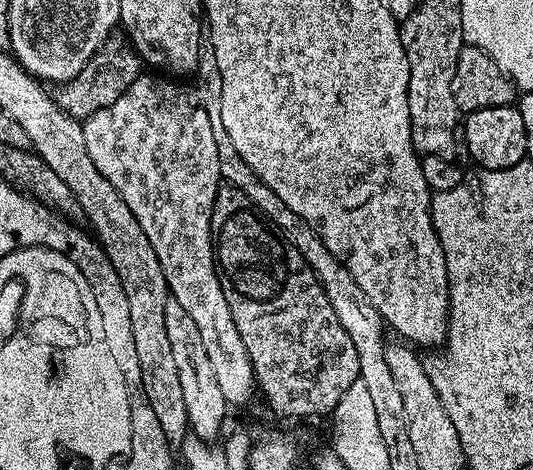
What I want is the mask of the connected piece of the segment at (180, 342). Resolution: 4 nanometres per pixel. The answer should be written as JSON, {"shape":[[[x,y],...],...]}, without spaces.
{"shape":[[[170,296],[167,298],[167,306],[163,308],[163,328],[167,328],[171,357],[175,360],[175,369],[179,372],[179,388],[183,388],[183,404],[187,404],[190,429],[201,441],[216,443],[223,434],[221,425],[225,422],[227,403],[223,391],[219,388],[219,380],[215,380],[215,372],[211,369],[207,348],[199,337],[199,327],[195,324],[195,320],[191,320],[191,315],[184,310],[183,304],[179,304]]]}

